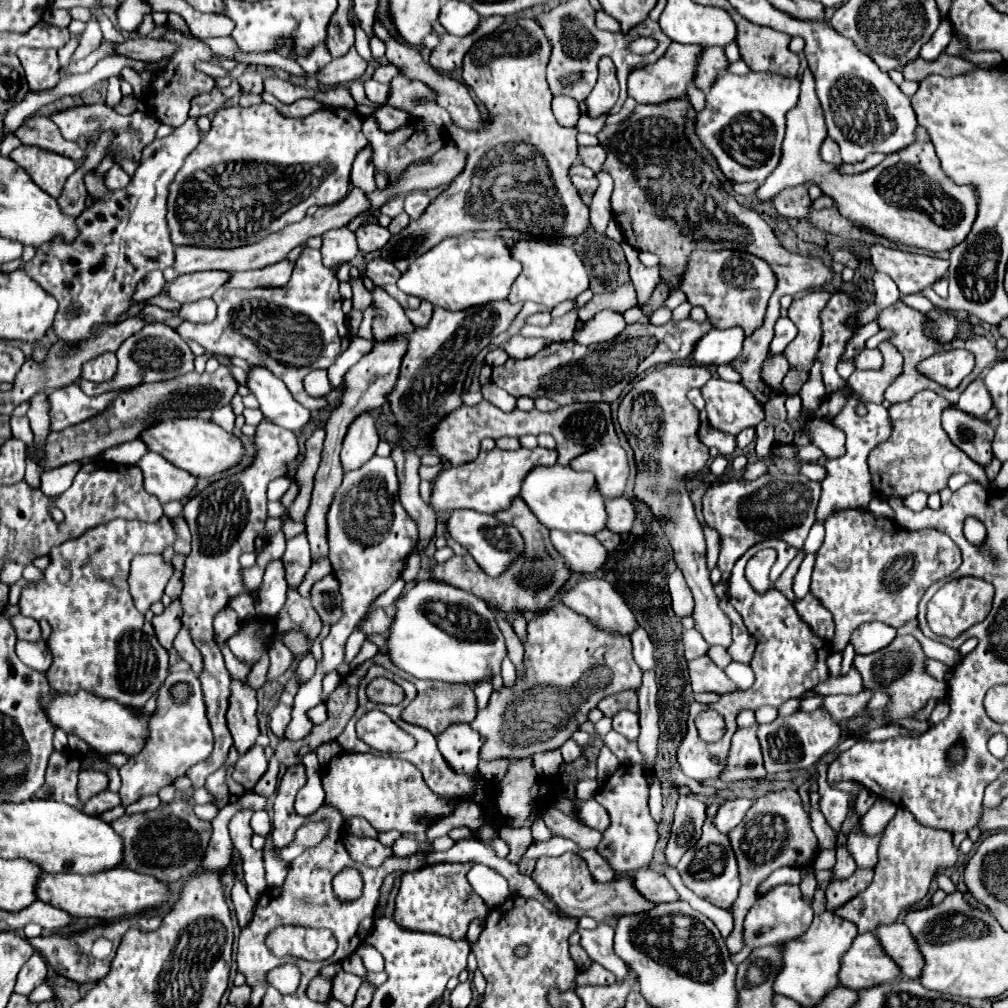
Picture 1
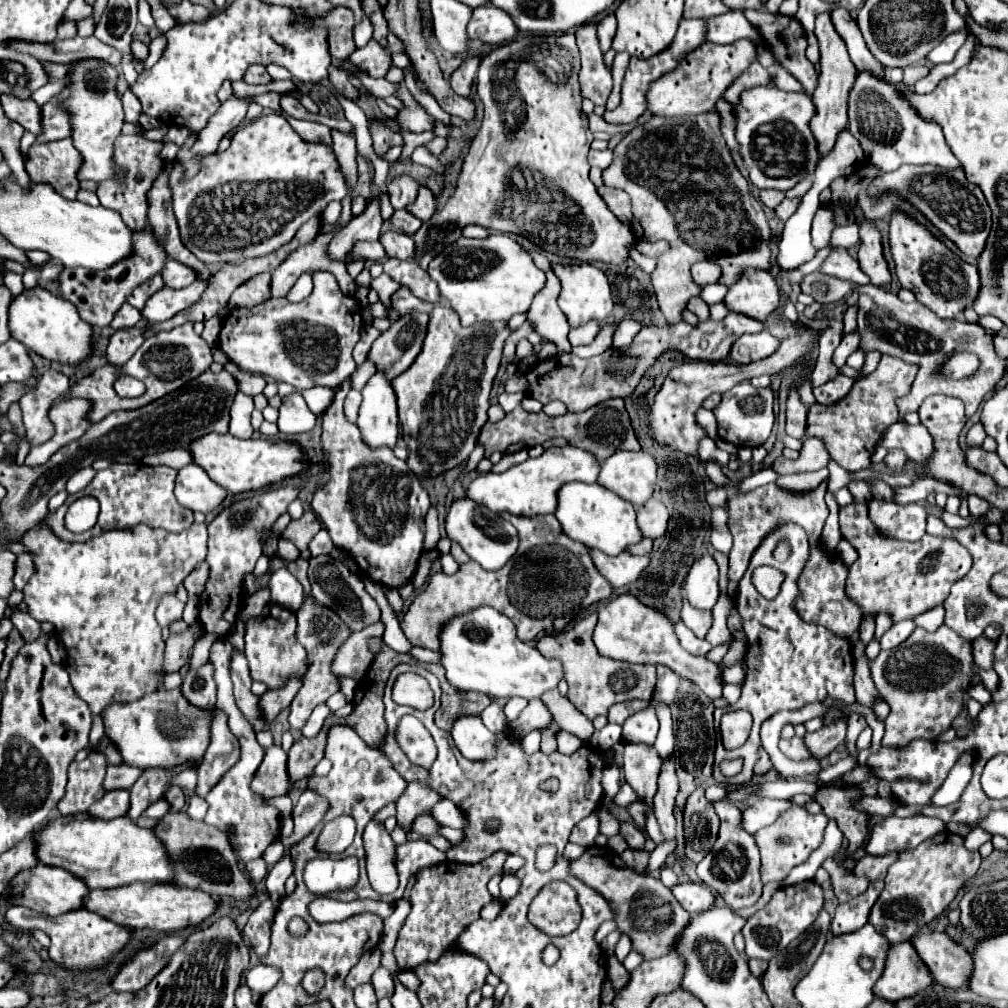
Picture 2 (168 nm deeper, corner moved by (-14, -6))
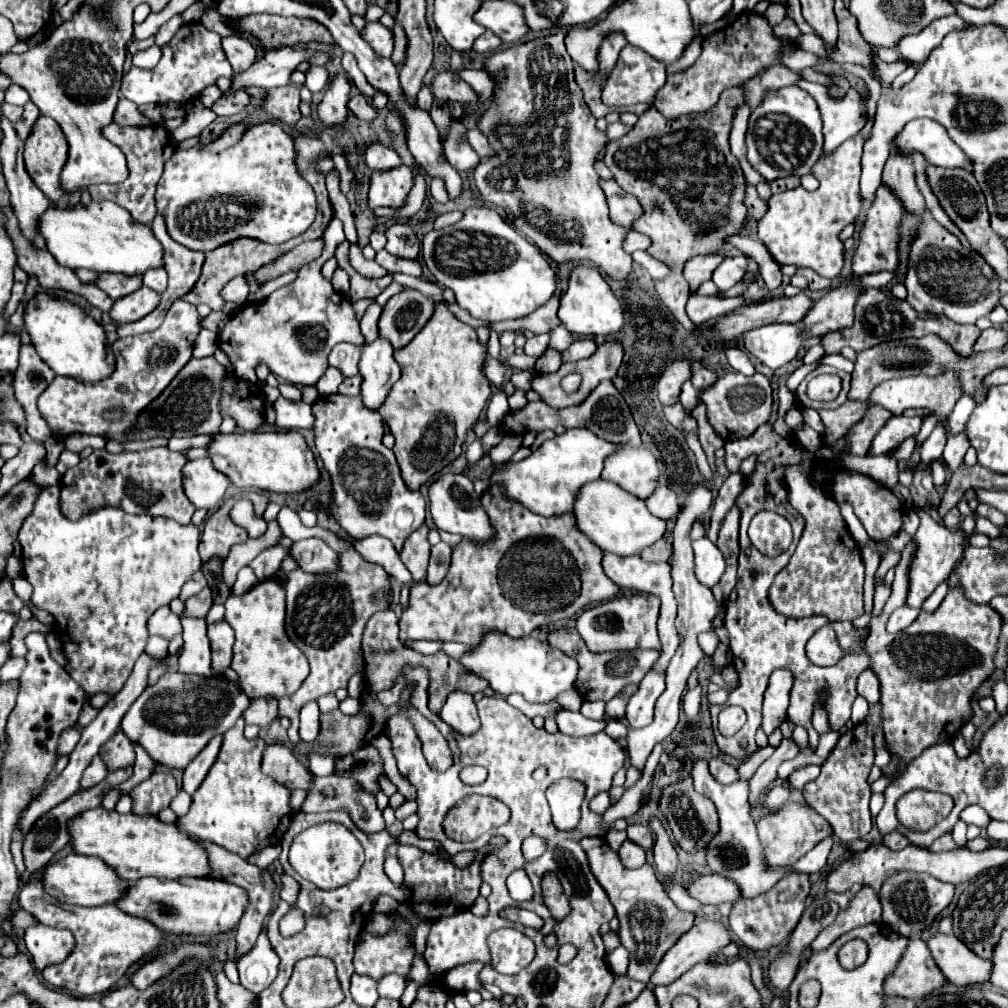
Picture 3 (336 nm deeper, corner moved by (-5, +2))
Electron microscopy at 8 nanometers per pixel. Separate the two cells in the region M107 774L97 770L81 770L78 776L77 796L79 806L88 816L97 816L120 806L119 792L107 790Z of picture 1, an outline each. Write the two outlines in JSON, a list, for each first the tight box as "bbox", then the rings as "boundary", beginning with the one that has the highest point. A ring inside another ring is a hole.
[{"bbox":[77,770,109,806],"boundary":[[[81,770],[78,776],[77,796],[79,806],[83,806],[91,797],[107,790],[109,778],[107,774],[97,770]]]},{"bbox":[80,790,120,816],"boundary":[[[105,790],[91,797],[90,800],[85,802],[80,808],[84,810],[84,813],[87,813],[88,816],[97,816],[105,813],[105,811],[109,811],[109,809],[120,806],[120,804],[119,792],[115,793],[110,790]]]}]

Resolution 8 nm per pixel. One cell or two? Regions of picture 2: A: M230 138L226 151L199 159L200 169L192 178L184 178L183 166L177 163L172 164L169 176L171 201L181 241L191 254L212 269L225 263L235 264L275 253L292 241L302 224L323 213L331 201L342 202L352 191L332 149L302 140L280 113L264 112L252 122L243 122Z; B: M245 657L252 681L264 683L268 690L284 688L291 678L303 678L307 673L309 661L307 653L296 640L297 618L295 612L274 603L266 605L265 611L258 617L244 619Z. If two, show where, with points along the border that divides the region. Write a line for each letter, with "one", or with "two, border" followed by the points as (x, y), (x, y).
A: one
B: one

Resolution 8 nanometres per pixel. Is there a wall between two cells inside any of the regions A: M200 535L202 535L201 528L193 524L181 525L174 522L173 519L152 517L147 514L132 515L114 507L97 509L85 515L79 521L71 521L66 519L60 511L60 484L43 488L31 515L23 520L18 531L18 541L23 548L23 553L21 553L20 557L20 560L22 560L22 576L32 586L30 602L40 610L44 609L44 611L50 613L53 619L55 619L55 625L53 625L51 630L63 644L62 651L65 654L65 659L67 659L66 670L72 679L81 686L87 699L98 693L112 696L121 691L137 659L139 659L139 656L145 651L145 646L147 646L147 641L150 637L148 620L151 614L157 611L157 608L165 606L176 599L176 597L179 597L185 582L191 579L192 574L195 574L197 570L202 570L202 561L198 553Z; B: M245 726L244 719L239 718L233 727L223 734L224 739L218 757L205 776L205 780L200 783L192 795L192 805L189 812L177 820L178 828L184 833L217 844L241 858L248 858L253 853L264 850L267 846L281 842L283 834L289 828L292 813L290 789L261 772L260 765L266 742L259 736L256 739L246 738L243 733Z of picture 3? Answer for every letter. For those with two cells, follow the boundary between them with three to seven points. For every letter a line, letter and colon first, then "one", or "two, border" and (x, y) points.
A: one
B: one

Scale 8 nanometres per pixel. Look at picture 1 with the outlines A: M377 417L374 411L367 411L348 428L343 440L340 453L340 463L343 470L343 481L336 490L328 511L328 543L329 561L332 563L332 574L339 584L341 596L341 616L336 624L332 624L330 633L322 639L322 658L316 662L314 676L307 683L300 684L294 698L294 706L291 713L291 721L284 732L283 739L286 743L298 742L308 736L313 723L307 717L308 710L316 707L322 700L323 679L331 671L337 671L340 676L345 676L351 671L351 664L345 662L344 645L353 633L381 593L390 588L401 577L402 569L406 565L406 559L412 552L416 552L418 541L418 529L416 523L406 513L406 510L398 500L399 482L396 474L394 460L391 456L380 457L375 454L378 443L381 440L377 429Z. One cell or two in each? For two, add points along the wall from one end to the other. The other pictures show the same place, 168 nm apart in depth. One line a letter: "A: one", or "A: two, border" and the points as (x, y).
A: two, border (374, 453), (363, 464), (343, 474)

